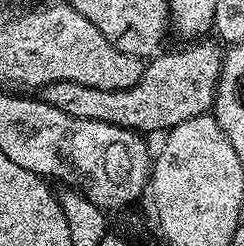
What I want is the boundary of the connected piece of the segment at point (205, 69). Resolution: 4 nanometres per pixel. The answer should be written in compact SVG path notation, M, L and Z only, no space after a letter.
M197 40L192 44L185 44L182 50L166 49L148 59L139 80L131 88L108 90L63 80L40 87L39 97L42 102L59 108L59 112L67 112L67 116L75 116L79 120L99 120L112 126L121 126L125 130L144 132L146 135L153 134L156 130L167 132L183 124L183 120L191 120L212 111L217 85L221 79L223 50L216 41L209 41Z

